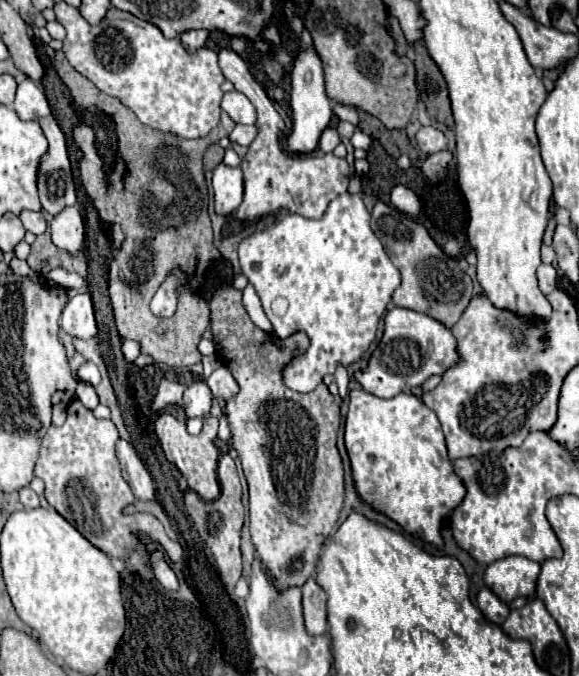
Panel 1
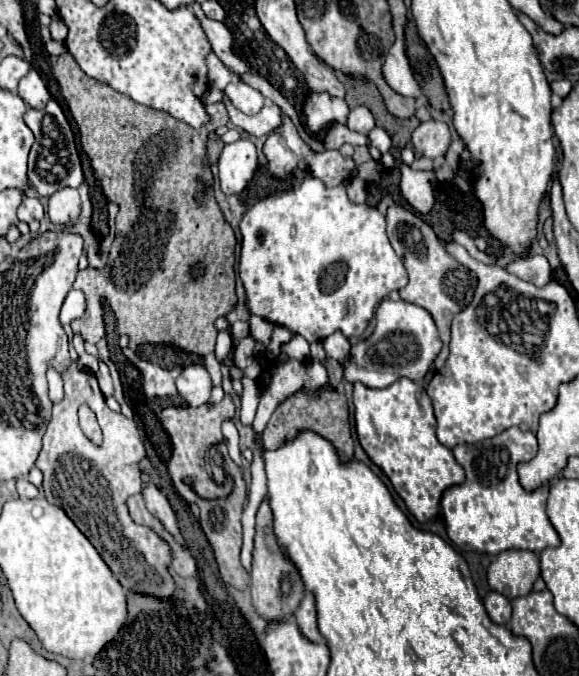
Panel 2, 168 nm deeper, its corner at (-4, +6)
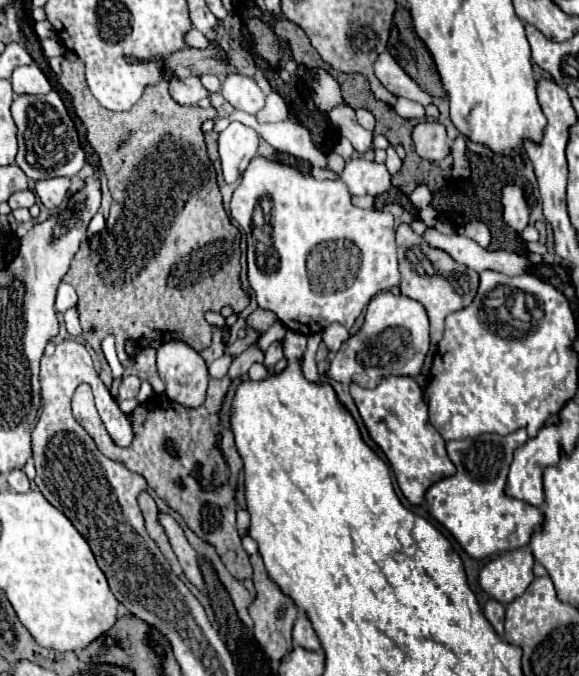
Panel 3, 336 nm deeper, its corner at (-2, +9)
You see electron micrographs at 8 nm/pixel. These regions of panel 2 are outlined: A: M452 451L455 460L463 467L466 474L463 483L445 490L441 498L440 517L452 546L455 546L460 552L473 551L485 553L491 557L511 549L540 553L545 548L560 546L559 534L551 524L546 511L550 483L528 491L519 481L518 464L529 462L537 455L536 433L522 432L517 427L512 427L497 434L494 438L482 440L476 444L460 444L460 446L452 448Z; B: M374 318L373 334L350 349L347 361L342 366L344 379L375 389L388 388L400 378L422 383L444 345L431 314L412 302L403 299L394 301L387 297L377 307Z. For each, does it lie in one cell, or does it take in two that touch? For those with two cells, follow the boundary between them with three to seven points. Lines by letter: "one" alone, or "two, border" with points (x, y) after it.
A: one
B: one

